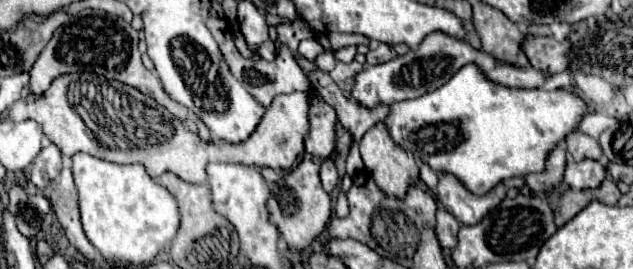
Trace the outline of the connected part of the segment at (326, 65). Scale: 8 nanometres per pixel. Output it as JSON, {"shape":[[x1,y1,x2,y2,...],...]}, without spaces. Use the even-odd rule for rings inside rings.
{"shape":[[326,49,324,53,320,53,320,55,316,57,316,61,314,61,314,63,316,63,316,67,318,67,320,71,326,71,326,73,328,73,328,71,332,71,332,69,334,69,336,59,334,59,334,53]]}

